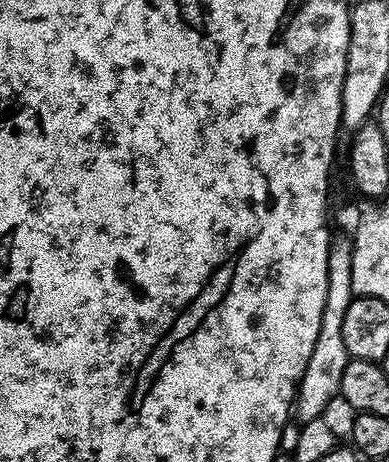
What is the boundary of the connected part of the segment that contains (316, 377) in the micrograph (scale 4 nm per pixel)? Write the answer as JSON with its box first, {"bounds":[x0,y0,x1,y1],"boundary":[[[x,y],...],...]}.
{"bounds":[293,235,356,425],"boundary":[[[336,235],[331,242],[327,259],[327,289],[325,290],[325,310],[321,314],[321,330],[317,342],[313,345],[313,354],[305,366],[305,374],[299,379],[297,395],[293,405],[293,416],[300,425],[320,419],[323,411],[331,404],[331,399],[339,396],[341,374],[349,359],[345,350],[345,338],[341,338],[341,326],[345,322],[345,310],[349,302],[356,297],[353,290],[353,258],[351,257],[351,240]]]}

